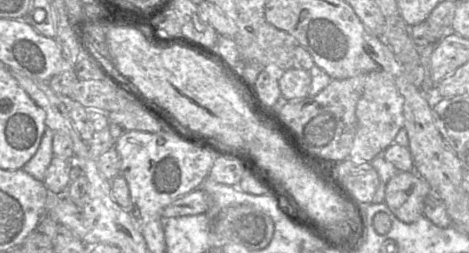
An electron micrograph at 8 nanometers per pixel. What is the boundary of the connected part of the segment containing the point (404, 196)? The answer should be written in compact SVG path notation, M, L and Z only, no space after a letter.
M415 169L398 172L386 184L384 203L398 220L410 224L423 216L424 200L431 192Z

